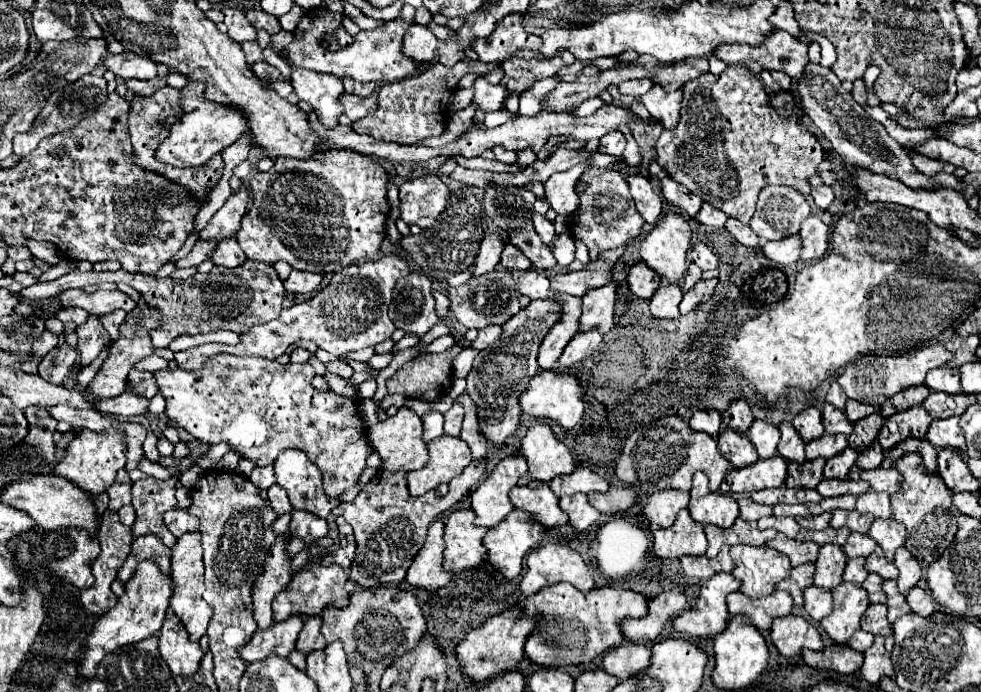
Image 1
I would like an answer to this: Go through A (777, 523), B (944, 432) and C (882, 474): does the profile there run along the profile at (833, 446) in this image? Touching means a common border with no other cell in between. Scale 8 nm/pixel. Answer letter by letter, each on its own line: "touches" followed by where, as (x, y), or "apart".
A: apart
B: apart
C: apart

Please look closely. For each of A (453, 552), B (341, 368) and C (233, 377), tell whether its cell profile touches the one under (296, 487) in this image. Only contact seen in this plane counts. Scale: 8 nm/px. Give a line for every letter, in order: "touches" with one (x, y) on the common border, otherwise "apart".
A: apart
B: apart
C: touches (313, 464)

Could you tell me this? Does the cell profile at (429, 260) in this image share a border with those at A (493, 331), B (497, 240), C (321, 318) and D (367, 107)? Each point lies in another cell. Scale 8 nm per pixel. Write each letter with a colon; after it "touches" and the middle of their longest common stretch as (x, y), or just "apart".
A: apart
B: touches (479, 249)
C: touches (407, 256)
D: apart

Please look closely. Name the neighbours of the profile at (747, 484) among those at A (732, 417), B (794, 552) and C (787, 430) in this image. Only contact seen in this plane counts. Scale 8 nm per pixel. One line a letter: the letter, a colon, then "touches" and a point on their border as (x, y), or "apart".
A: apart
B: apart
C: touches (782, 457)

